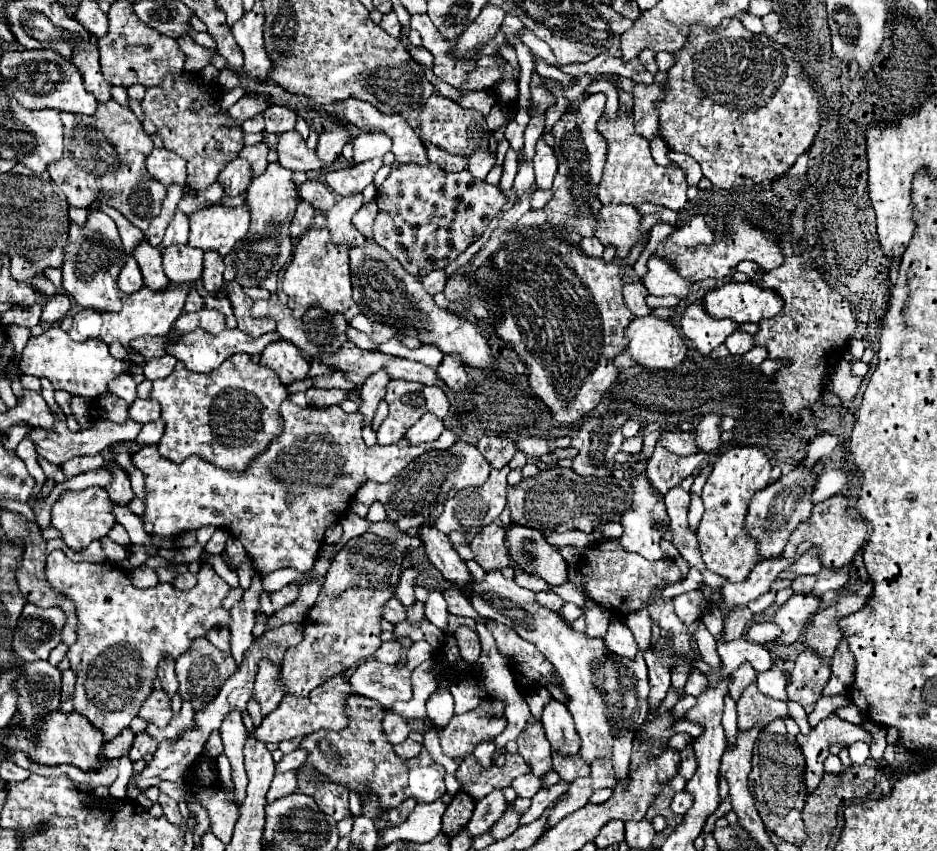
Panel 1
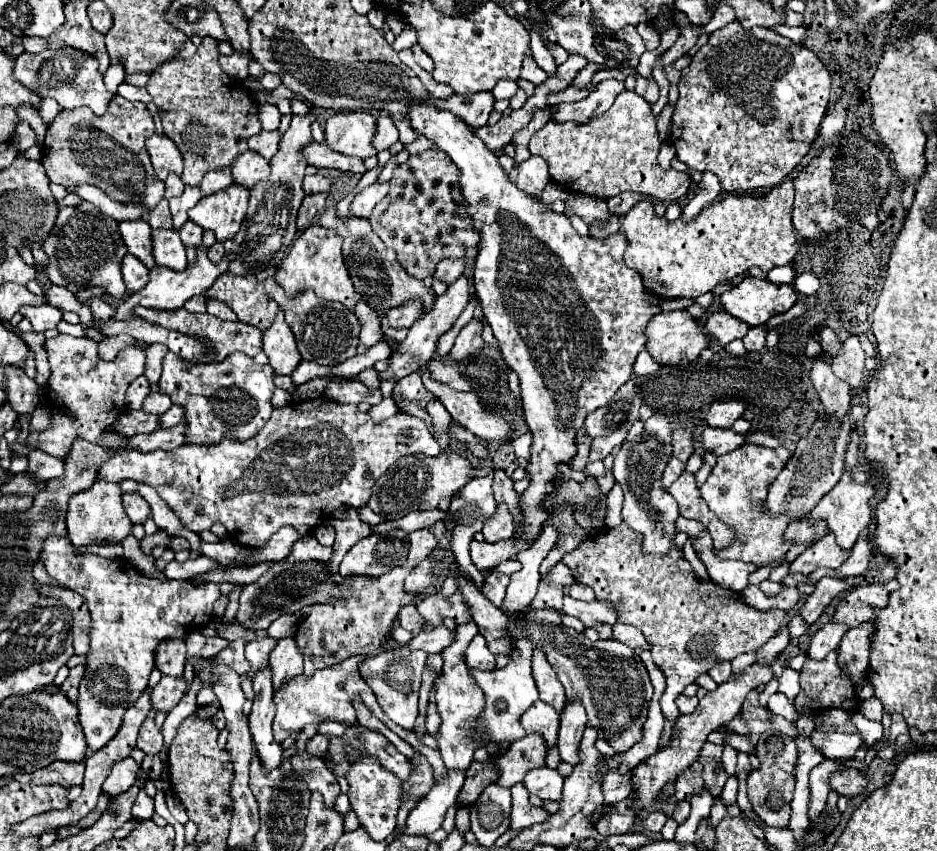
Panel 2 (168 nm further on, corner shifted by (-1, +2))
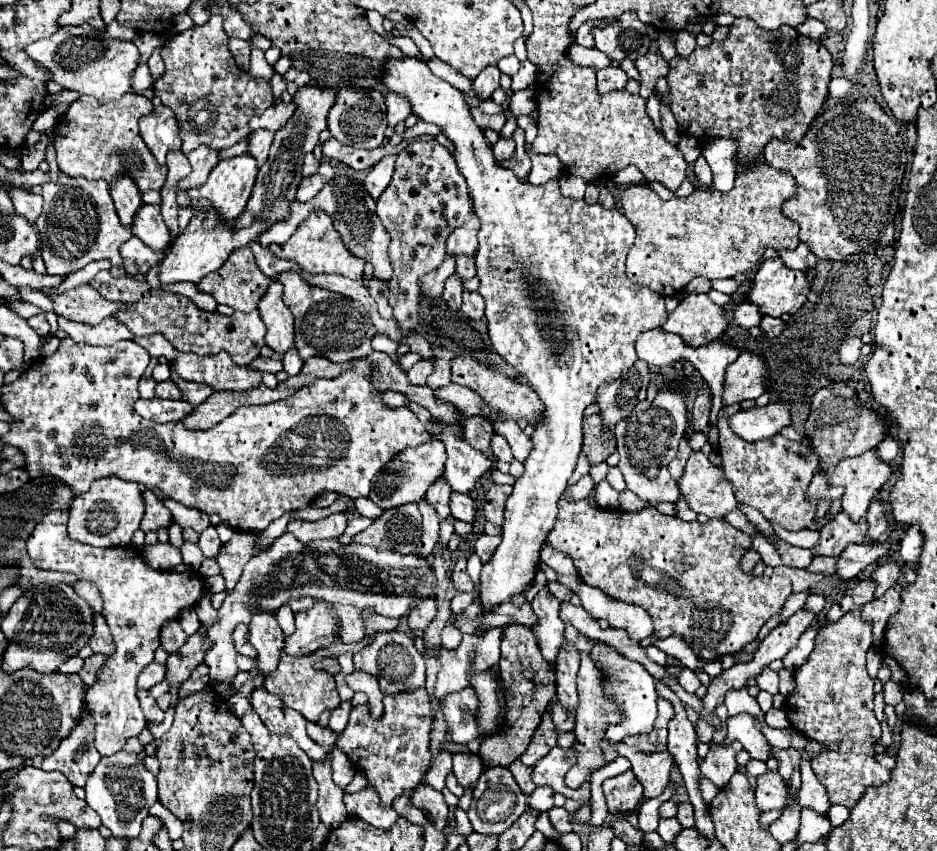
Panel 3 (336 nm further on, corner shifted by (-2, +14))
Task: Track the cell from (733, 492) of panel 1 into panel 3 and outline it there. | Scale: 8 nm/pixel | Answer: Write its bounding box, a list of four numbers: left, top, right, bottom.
[718,417,816,531]

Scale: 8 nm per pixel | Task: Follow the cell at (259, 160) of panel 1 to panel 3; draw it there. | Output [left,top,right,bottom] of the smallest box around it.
[250,103,296,133]

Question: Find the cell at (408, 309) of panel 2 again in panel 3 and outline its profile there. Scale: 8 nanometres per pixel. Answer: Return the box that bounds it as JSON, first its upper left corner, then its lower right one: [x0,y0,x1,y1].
[420,257,456,299]

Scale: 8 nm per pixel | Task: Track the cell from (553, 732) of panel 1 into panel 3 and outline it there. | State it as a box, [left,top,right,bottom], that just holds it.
[532,587,564,667]

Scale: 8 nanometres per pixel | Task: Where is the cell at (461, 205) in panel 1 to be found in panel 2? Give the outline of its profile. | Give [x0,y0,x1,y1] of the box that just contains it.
[369,149,479,279]

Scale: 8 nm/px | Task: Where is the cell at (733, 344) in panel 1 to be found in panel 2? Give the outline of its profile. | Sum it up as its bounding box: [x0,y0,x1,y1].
[743,327,767,351]

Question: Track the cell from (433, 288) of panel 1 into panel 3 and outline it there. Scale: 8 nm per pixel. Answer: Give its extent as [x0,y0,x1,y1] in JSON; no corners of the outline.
[446,215,480,257]

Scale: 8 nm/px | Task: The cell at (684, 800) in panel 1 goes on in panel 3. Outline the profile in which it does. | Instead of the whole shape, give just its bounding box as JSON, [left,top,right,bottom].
[678,803,694,827]

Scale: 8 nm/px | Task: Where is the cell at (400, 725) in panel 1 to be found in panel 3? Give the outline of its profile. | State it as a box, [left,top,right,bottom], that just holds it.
[354,631,424,695]

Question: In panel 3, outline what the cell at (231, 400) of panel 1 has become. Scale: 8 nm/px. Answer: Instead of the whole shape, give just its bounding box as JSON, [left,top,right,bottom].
[170,353,262,391]

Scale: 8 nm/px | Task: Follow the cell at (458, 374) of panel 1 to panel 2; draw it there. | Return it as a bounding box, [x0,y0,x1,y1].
[451,317,483,361]

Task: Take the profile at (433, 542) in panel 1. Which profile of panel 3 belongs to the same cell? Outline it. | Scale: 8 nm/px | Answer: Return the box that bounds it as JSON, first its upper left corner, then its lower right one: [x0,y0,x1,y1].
[480,625,556,769]

